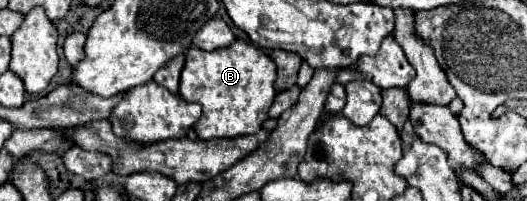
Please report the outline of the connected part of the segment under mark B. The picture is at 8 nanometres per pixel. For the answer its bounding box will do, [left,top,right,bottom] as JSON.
[179,41,275,139]

